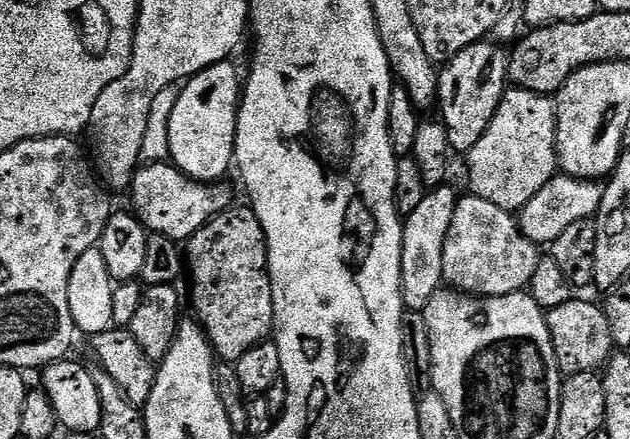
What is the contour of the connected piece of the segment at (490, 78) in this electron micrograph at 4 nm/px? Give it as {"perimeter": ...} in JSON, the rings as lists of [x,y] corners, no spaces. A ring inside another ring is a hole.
{"perimeter":[[[478,44],[463,48],[450,62],[444,63],[437,83],[439,120],[447,128],[450,151],[468,155],[491,128],[496,110],[505,96],[509,77],[509,54],[497,46]]]}

